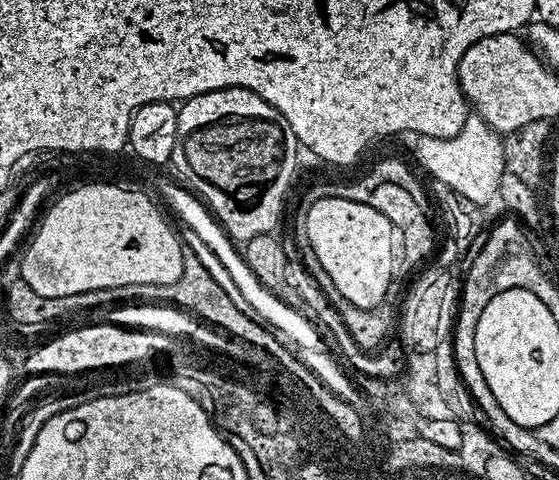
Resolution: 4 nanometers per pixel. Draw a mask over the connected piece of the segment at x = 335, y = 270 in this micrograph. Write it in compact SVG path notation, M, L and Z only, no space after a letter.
M326 197L310 206L306 214L306 230L303 235L308 239L316 260L322 271L328 275L328 280L335 292L342 294L346 302L356 308L376 310L388 296L388 287L392 284L392 236L394 240L394 225L378 210L362 201L347 201L346 198Z

